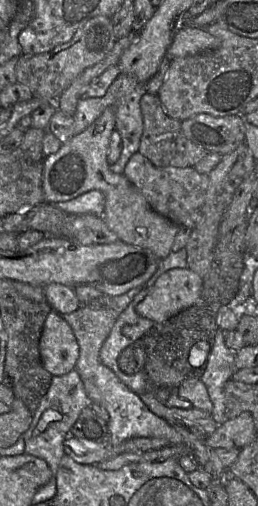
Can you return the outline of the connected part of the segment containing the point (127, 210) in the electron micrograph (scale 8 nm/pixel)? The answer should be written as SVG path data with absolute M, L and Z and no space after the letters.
M109 106L86 130L64 143L58 152L45 157L42 172L45 202L56 204L92 190L99 190L105 197L103 219L107 227L120 241L146 248L163 260L172 251L180 226L155 212L144 195L124 174L116 174L110 170L107 155L114 130L115 108Z

